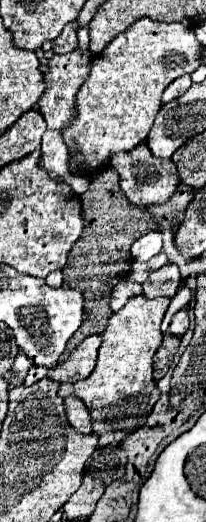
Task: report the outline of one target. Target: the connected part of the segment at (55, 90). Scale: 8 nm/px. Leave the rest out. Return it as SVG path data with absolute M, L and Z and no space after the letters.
M73 50L69 54L55 54L49 60L49 72L45 74L47 86L39 100L39 112L43 114L47 128L61 130L69 124L69 118L75 110L75 94L89 74L89 64L91 64L91 52L79 52L79 50Z

